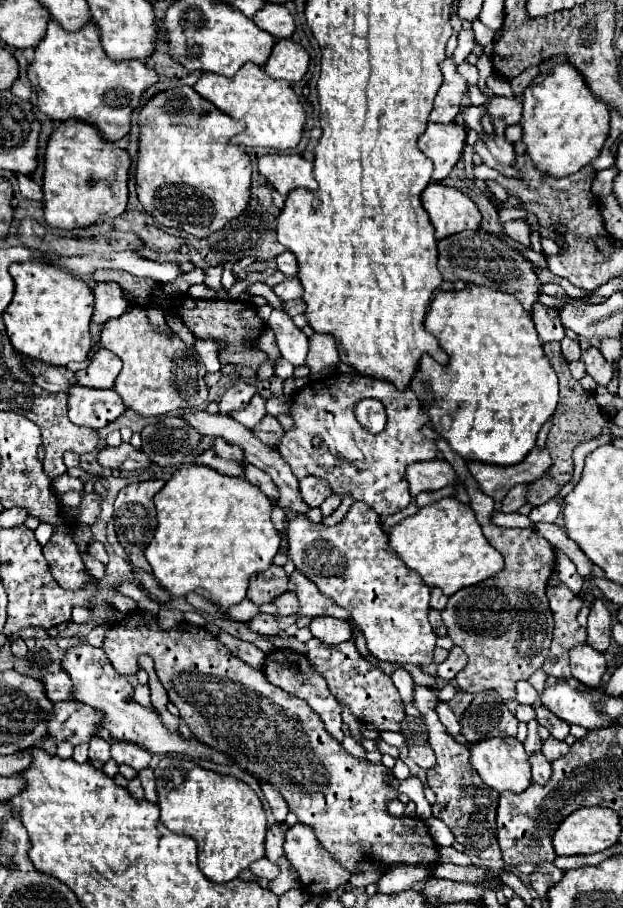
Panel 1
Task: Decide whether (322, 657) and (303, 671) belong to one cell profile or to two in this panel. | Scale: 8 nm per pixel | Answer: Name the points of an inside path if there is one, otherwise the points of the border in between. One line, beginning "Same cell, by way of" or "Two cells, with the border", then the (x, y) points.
Two cells, with the border (306, 655), (309, 662), (323, 675), (331, 694), (335, 696), (337, 702), (342, 707)

